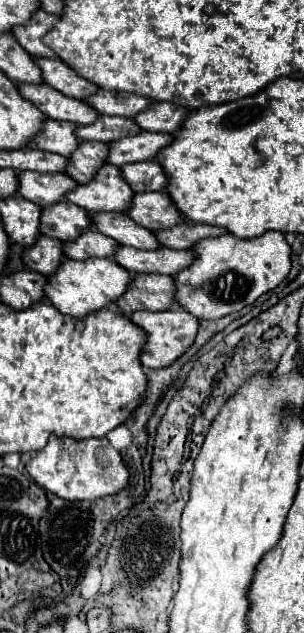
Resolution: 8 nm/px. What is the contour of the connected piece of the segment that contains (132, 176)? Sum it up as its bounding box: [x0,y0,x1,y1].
[120,160,168,192]

